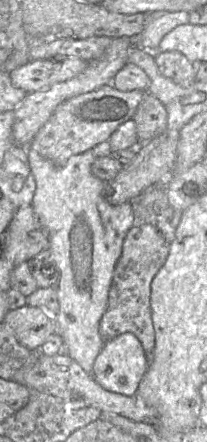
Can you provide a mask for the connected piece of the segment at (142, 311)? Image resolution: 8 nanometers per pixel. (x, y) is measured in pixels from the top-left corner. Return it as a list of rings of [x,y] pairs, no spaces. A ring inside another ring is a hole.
[[[136,223],[130,228],[113,272],[107,308],[99,324],[99,333],[104,342],[126,332],[134,334],[143,346],[148,364],[153,358],[155,347],[155,330],[150,307],[151,282],[164,265],[170,244],[154,224]]]

